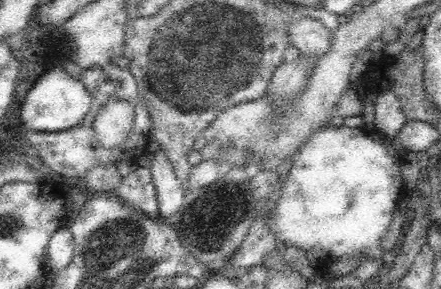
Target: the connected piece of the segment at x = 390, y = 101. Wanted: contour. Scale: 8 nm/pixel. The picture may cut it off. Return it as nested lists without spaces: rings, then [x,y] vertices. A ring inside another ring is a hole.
[[[385,93],[375,101],[375,127],[387,137],[395,139],[407,123],[399,99],[393,93]]]

